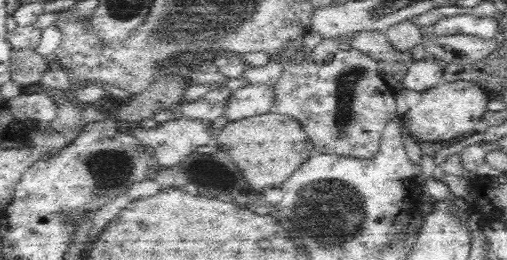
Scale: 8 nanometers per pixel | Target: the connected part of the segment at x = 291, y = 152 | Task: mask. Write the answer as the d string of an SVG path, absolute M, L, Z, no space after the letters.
M272 111L227 123L221 128L218 147L220 151L232 156L232 161L242 170L256 192L280 188L296 172L296 168L300 168L310 158L315 149L299 120Z

